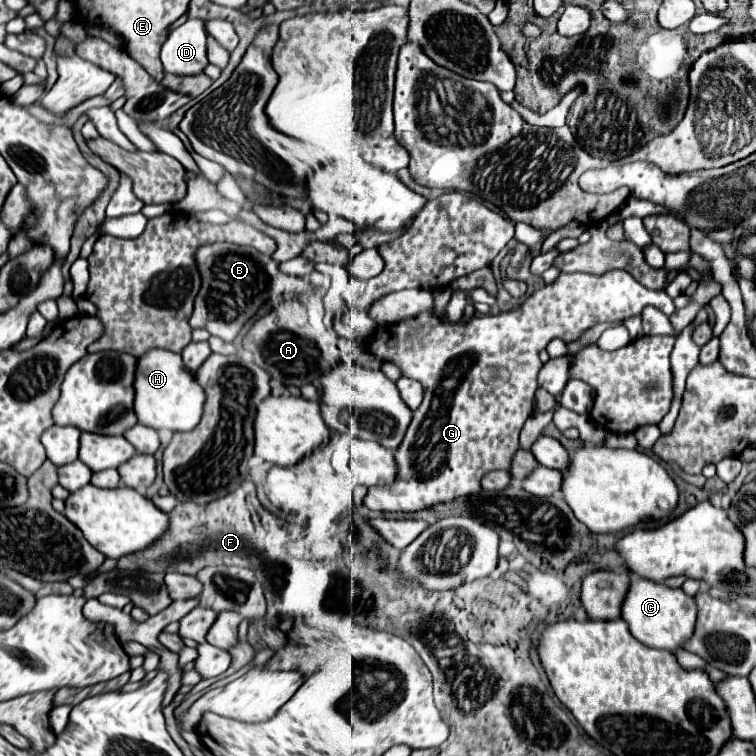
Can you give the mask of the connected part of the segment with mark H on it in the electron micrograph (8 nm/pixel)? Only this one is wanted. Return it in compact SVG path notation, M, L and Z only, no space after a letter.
M151 348L143 356L137 358L137 376L135 376L135 400L133 408L139 424L161 430L167 428L171 432L177 430L193 430L199 424L205 392L197 384L195 376L181 362L181 354Z

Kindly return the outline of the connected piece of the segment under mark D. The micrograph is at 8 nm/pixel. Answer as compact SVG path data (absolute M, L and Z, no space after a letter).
M189 18L185 24L171 30L167 42L161 48L161 62L169 74L203 74L207 66L207 34L203 20Z

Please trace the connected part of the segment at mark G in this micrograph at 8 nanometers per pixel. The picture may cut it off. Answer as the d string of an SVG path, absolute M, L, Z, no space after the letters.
M613 270L613 272L607 272L605 276L589 276L589 274L581 274L581 272L575 272L575 274L561 274L553 284L545 284L541 288L537 288L531 298L527 298L519 308L513 308L509 312L501 312L497 316L493 314L487 314L487 316L475 316L471 318L467 324L449 324L445 320L445 306L451 298L451 288L445 288L441 292L433 292L435 296L435 308L429 310L429 312L423 312L415 318L407 318L407 320L401 320L393 326L387 326L387 328L379 328L375 338L369 342L369 350L373 352L373 356L377 356L377 360L381 362L393 362L397 364L401 370L403 370L403 376L407 378L413 378L417 382L421 382L423 390L427 392L427 402L421 402L421 406L413 412L413 420L405 432L405 438L403 442L399 444L399 448L395 450L395 462L397 462L397 478L391 482L391 484L385 484L385 486L379 486L379 488L369 488L367 496L365 496L365 506L369 510L379 510L379 512L417 512L421 508L429 508L433 504L439 504L439 502L449 502L449 500L455 500L459 496L469 496L469 494L477 494L481 490L479 482L481 482L481 476L489 470L509 470L509 464L511 464L511 458L513 458L513 452L517 452L519 448L519 432L525 424L525 420L529 418L529 414L533 412L533 404L535 404L535 392L537 392L537 374L541 370L541 360L539 360L539 352L547 348L547 344L553 340L553 338L561 338L563 342L573 342L577 340L583 332L591 330L595 324L601 324L601 322L607 322L607 324L617 324L617 322L623 322L635 314L639 314L645 306L655 306L657 310L661 310L663 314L671 316L675 312L675 306L673 306L673 300L661 290L661 292L655 292L655 290L649 290L645 286L641 286L637 280L633 280L633 276L629 276L629 272L621 272L621 270Z

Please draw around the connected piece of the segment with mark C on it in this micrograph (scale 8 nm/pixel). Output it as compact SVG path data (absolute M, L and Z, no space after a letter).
M631 580L625 600L621 604L621 618L629 624L631 636L639 642L661 648L661 650L677 650L691 634L697 620L697 606L691 596L687 596L681 588L669 588L665 584L657 584L651 580Z

